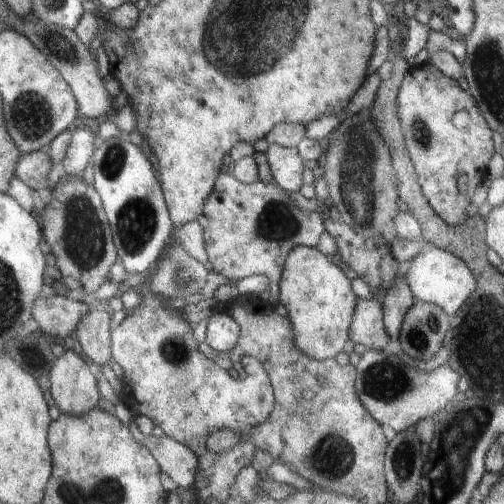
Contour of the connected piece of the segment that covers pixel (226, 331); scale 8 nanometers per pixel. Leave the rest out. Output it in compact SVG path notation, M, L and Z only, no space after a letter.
M227 314L214 315L207 329L208 344L219 353L230 352L241 341L240 323Z

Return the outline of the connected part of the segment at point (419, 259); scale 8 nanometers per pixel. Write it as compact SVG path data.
M428 244L405 267L405 281L408 283L415 300L434 303L442 307L447 315L456 314L469 296L477 288L477 279L466 263L450 251Z

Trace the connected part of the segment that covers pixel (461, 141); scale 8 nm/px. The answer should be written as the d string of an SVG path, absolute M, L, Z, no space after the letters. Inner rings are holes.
M430 63L404 74L397 94L397 111L421 191L432 210L444 222L457 227L466 220L466 208L470 206L476 184L488 176L488 160L494 154L492 129L468 90L460 90L458 81ZM460 174L466 174L470 184L466 194L458 190L456 180Z

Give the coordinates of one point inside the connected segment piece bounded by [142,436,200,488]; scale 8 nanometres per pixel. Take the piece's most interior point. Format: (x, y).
(181, 463)

